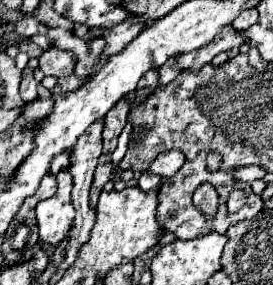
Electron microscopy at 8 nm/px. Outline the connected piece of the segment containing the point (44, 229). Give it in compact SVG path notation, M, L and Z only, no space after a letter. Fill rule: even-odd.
M61 171L57 175L57 193L37 205L37 223L39 223L39 241L49 245L59 245L75 219L73 203L71 203L71 187L73 177L69 171Z

